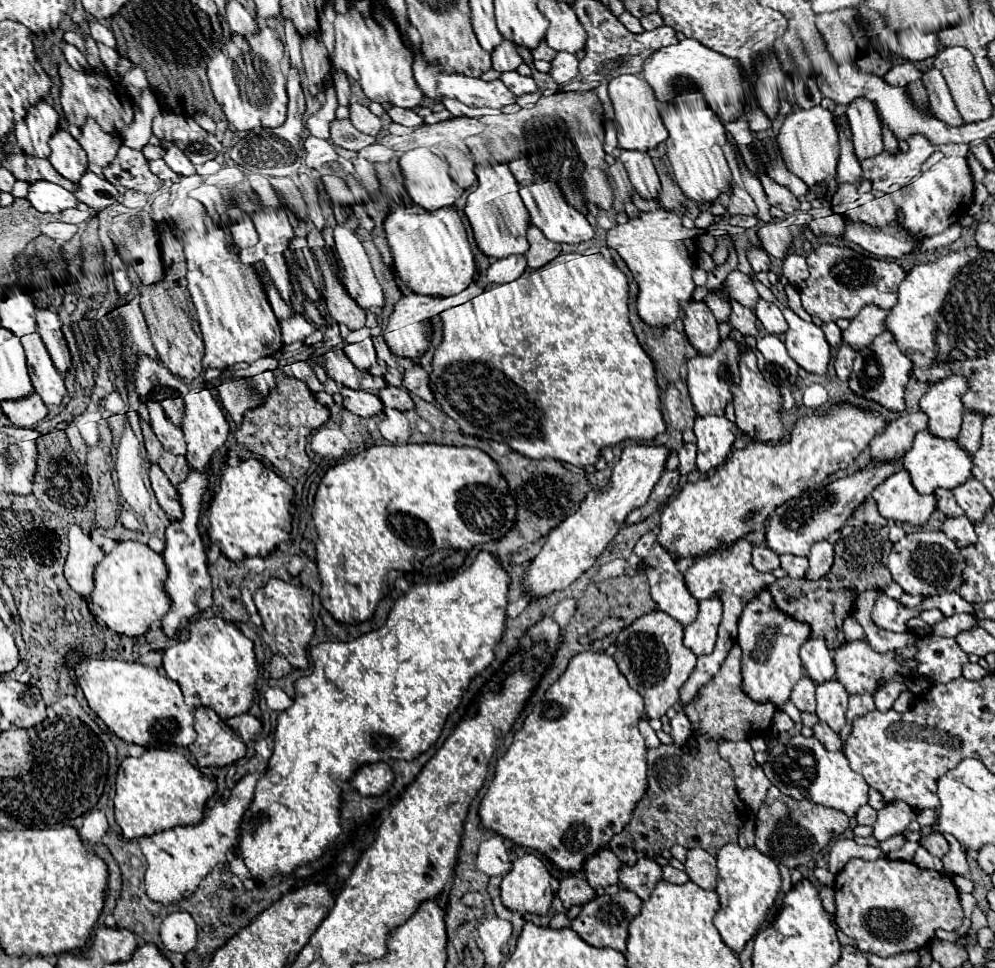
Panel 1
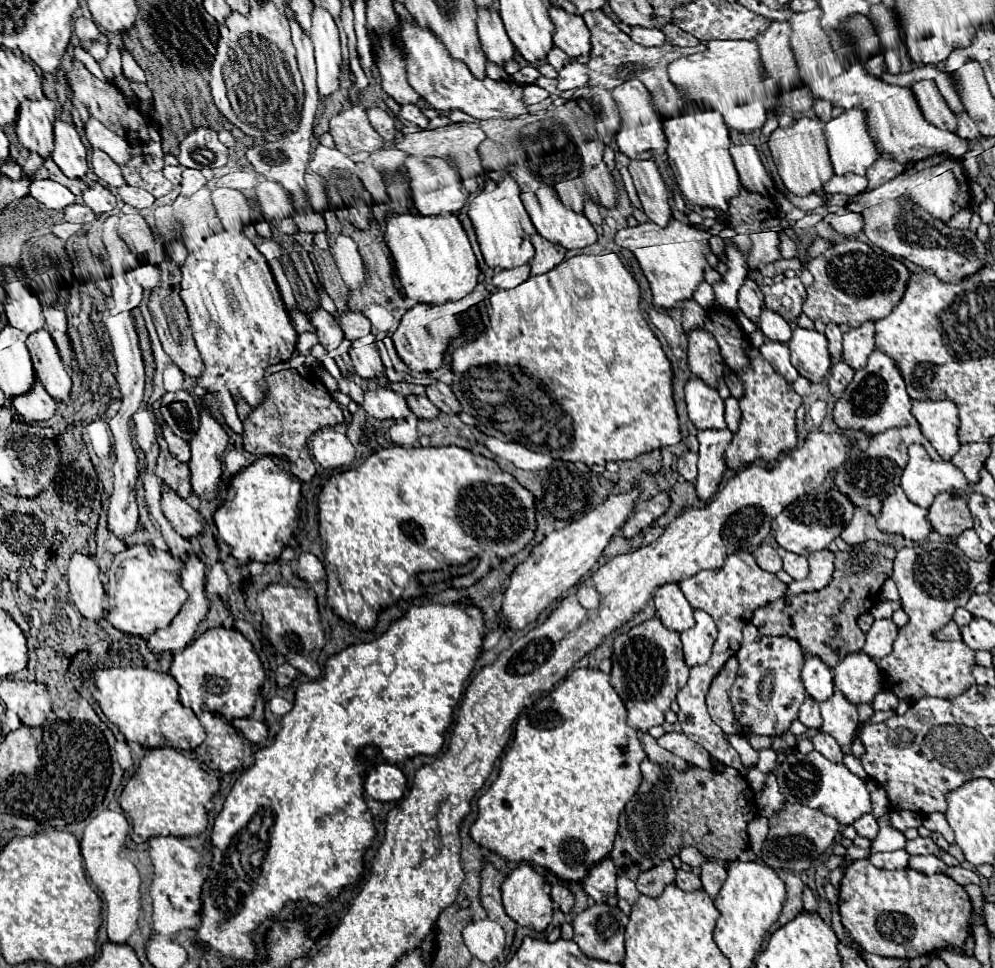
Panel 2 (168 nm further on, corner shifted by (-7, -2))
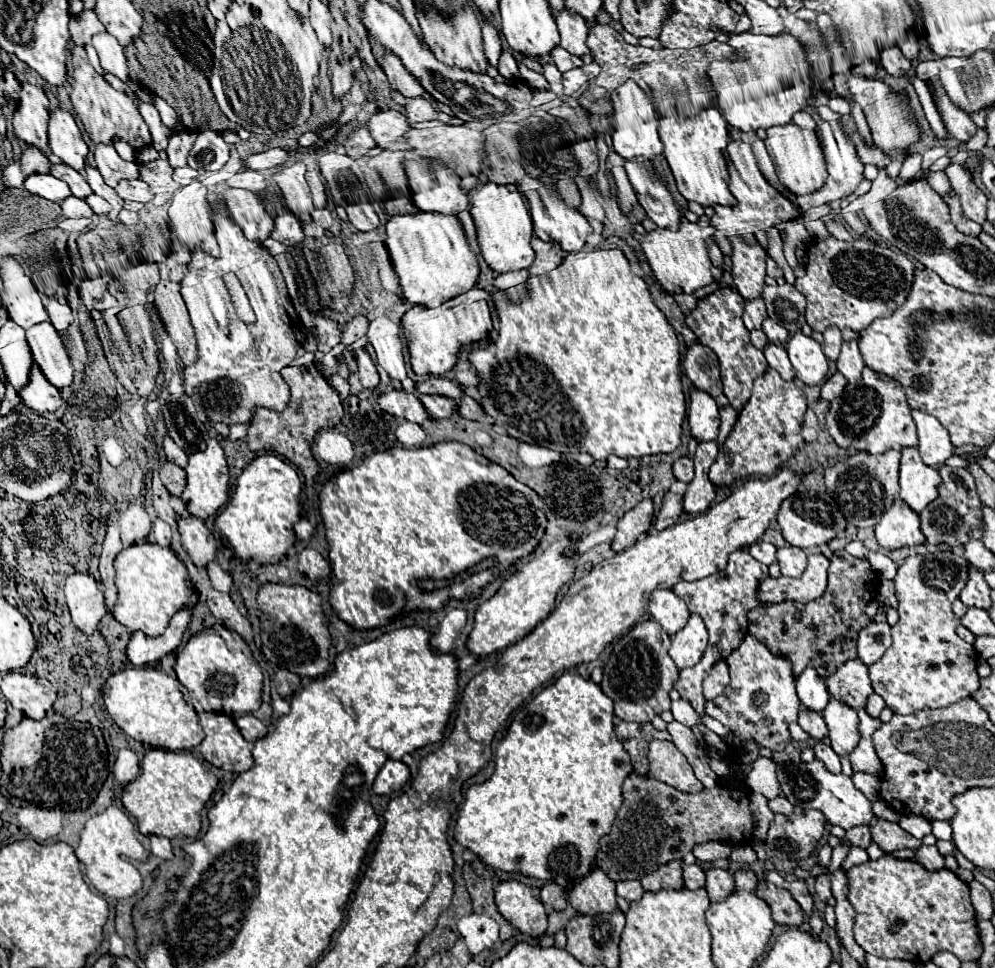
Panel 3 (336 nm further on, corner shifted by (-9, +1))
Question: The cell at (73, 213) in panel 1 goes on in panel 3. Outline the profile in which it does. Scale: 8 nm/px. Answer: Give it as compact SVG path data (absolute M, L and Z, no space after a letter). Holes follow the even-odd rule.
M68 196L62 202L62 214L64 218L84 218L84 216L92 216L92 208L86 204L86 200L80 200L76 196Z

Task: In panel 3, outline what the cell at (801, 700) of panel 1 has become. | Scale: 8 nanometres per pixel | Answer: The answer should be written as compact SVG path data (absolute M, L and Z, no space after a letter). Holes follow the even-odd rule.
M802 708L802 710L800 710L798 724L802 726L802 730L808 732L808 736L812 736L812 738L816 738L816 740L826 738L826 734L828 734L826 722L824 722L824 718L822 718L820 712L814 712L814 710L808 710L808 708Z

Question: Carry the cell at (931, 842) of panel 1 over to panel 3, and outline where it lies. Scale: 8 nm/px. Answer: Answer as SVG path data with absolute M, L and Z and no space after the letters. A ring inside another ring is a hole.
M876 820L872 824L872 836L874 836L874 842L884 852L894 852L894 850L904 850L904 848L918 850L922 846L922 840L914 838L912 834L902 830L898 824L886 822L886 820Z

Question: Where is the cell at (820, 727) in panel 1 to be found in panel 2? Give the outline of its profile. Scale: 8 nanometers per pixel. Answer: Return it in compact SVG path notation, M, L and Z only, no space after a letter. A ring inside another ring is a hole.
M818 731L810 741L814 743L814 749L816 749L816 751L820 751L828 761L832 761L832 763L842 763L844 753L842 753L840 745L838 745L830 735L826 735L826 733Z

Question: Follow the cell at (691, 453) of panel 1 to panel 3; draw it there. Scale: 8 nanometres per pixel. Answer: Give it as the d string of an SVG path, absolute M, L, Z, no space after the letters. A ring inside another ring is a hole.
M682 456L682 458L678 458L678 460L674 462L672 470L674 470L674 476L676 476L678 480L690 482L690 480L694 478L694 460L692 460L690 456Z

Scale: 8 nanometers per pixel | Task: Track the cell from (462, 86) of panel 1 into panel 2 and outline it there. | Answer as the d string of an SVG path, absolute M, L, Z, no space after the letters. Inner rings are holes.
M398 21L394 27L396 37L402 41L402 55L406 61L406 77L410 87L428 101L428 105L440 113L464 111L474 119L514 119L526 113L526 103L522 99L522 85L508 81L476 79L470 69L450 57L442 41L432 35L432 31L418 27L414 21Z

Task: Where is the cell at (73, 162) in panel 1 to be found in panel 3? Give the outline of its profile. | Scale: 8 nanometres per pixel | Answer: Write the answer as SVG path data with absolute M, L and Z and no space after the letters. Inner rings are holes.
M58 108L56 112L50 114L48 136L50 136L50 150L64 164L82 172L88 156L88 146L82 140L82 134L70 112L64 112Z

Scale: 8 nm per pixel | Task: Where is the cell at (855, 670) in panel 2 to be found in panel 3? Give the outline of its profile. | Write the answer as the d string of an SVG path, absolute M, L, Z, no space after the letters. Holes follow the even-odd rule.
M848 660L838 666L838 670L826 678L828 692L858 710L866 706L868 696L874 692L872 682L868 678L868 666L860 660Z

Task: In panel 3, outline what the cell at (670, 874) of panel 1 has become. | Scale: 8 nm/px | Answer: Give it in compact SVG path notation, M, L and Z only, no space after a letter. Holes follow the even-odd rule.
M698 864L684 866L684 886L690 890L704 888L704 870Z

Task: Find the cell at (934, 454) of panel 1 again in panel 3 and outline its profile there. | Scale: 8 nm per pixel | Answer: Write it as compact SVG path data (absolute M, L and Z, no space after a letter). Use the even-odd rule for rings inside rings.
M904 448L900 464L900 498L914 512L922 512L930 502L936 500L936 490L942 478L936 468L922 462L918 448Z

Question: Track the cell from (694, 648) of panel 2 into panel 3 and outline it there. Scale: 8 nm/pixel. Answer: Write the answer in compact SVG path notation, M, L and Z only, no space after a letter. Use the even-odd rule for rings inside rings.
M692 614L684 630L672 636L672 648L668 654L682 670L688 666L696 666L702 660L706 644L708 644L708 632L704 620L698 614Z

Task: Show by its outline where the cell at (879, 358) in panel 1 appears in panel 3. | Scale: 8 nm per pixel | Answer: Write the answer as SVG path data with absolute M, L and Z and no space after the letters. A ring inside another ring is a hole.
M866 366L862 372L862 380L846 384L844 394L838 400L830 402L830 410L826 414L826 426L830 436L842 448L856 448L856 450L866 450L870 454L882 454L890 448L902 450L906 446L918 444L916 424L910 412L912 410L906 402L902 384Z

